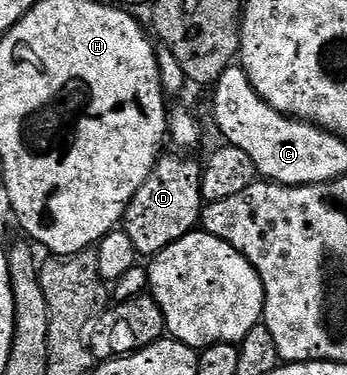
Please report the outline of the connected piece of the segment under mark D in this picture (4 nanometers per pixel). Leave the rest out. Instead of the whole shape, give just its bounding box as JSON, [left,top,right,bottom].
[122,154,204,257]

